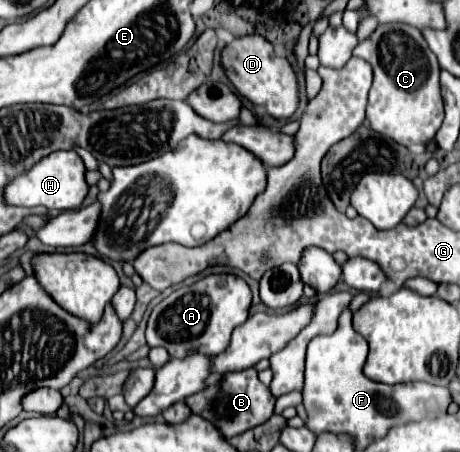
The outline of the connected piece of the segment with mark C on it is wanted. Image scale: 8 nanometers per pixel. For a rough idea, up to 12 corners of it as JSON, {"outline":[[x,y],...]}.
{"outline":[[378,24],[352,54],[374,68],[366,120],[402,146],[444,120],[420,30]]}

